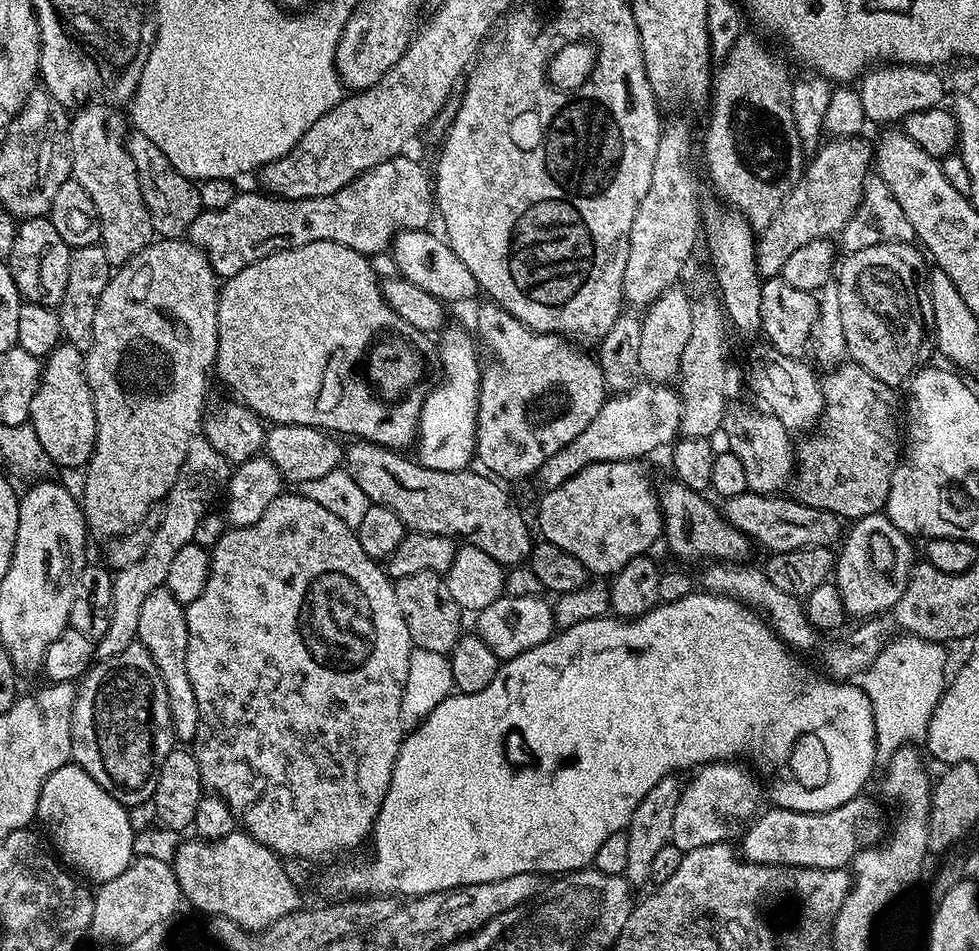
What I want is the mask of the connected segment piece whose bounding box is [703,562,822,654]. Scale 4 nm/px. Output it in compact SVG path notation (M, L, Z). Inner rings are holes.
M712 562L707 565L704 572L703 587L709 592L715 592L718 596L729 596L735 600L741 600L750 608L763 614L768 623L772 625L772 631L797 653L803 654L811 648L819 649L821 633L808 620L805 605L801 597L778 590L767 576L765 569L755 568L752 562Z

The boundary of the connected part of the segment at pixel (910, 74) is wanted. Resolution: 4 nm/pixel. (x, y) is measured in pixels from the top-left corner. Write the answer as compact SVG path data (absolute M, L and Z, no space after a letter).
M881 62L868 69L858 80L858 91L865 121L872 120L879 126L892 126L903 122L918 110L930 110L941 103L946 96L946 80L939 76L932 66L918 64L894 64Z

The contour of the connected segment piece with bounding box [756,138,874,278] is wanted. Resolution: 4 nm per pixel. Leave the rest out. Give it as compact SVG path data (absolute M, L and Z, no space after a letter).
M832 138L816 148L813 160L807 161L799 180L782 202L778 214L759 233L756 241L756 269L761 277L780 276L786 258L806 242L840 234L854 214L863 196L864 181L870 175L874 148L864 138Z

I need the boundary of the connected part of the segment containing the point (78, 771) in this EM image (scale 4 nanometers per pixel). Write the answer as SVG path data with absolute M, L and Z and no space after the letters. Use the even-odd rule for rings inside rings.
M66 763L46 778L36 815L39 823L48 827L55 851L81 877L89 876L84 878L96 880L95 883L101 885L110 878L118 878L122 870L132 865L132 851L136 848L138 836L130 826L128 808L106 794L106 790L102 790L102 786L98 786L98 782L94 782L94 778L76 763Z

